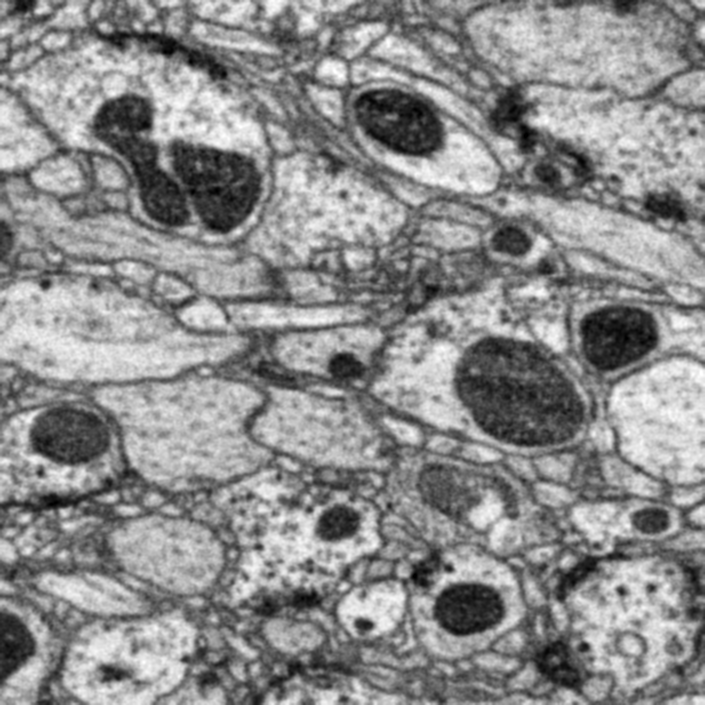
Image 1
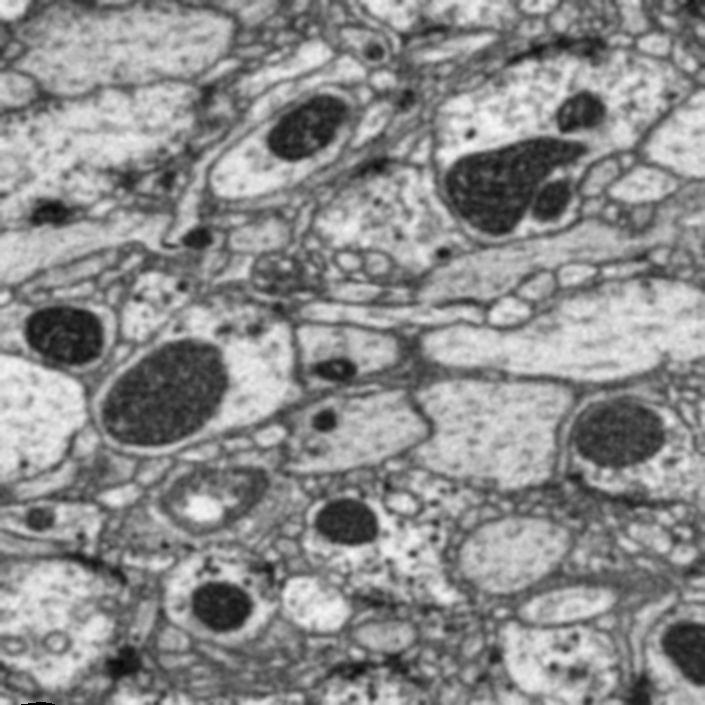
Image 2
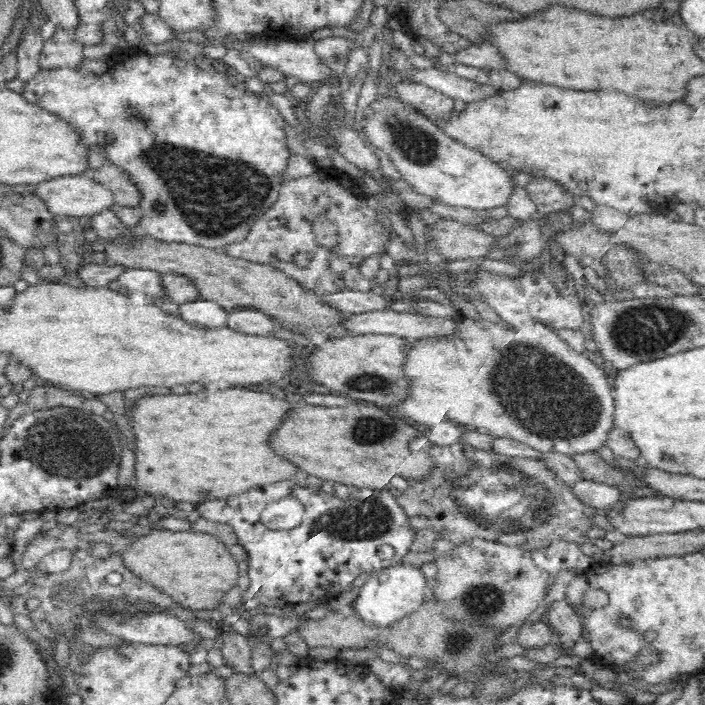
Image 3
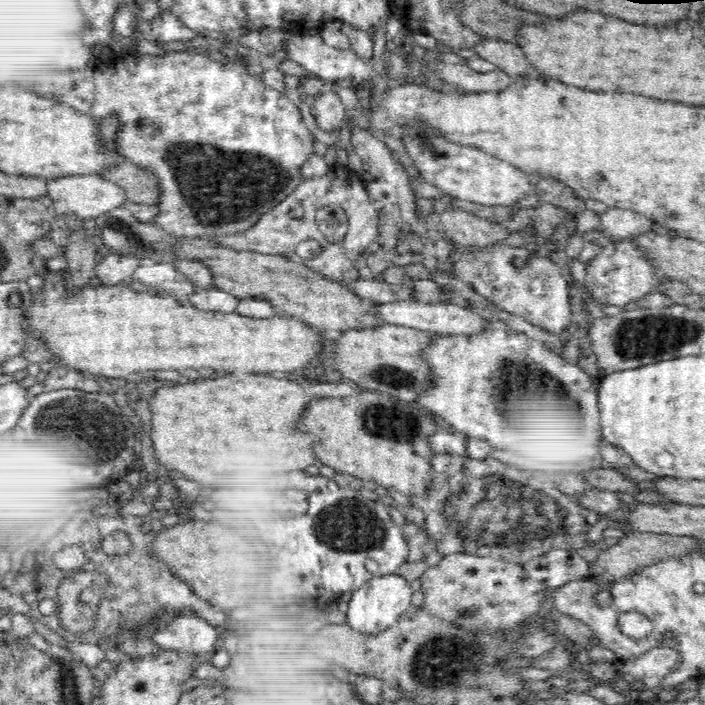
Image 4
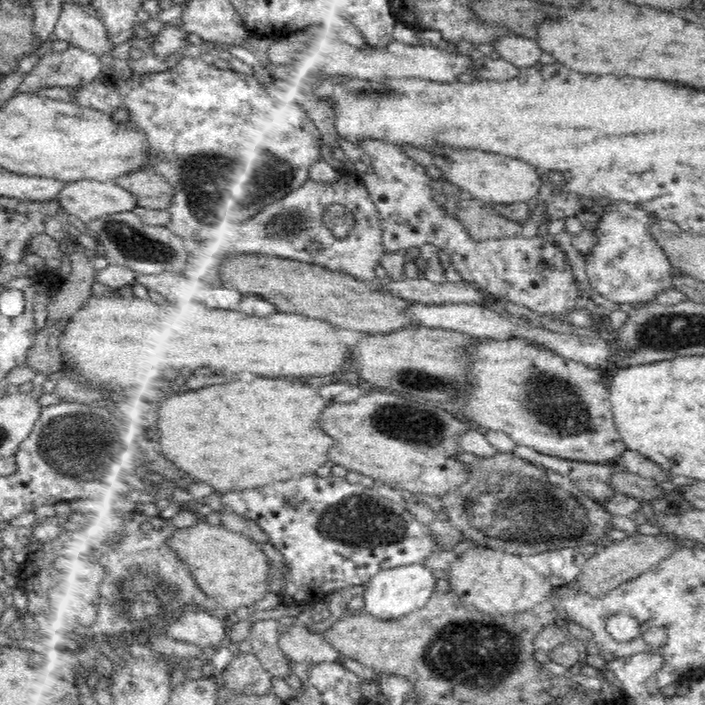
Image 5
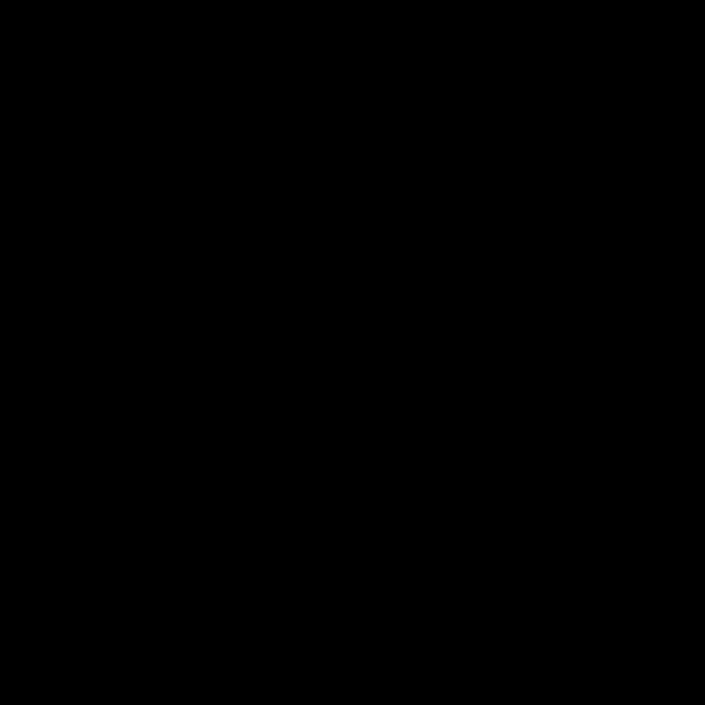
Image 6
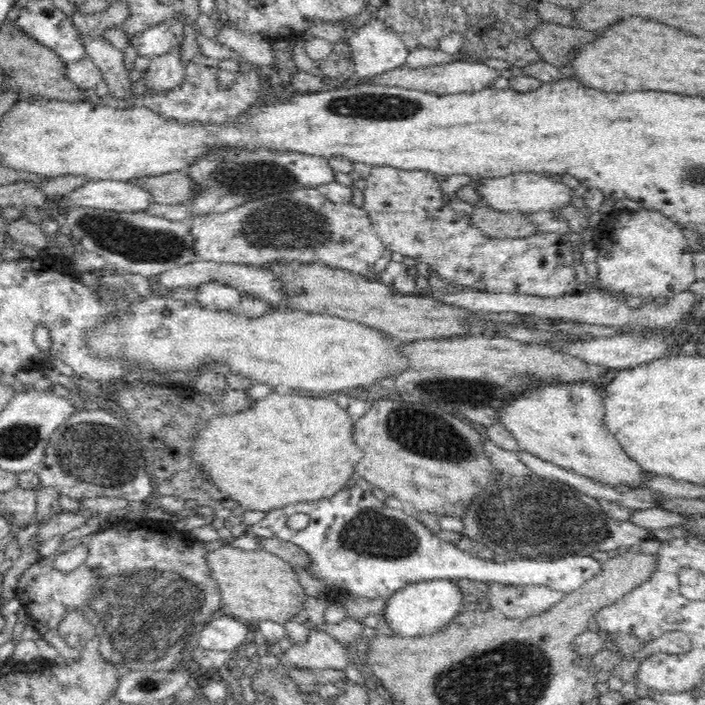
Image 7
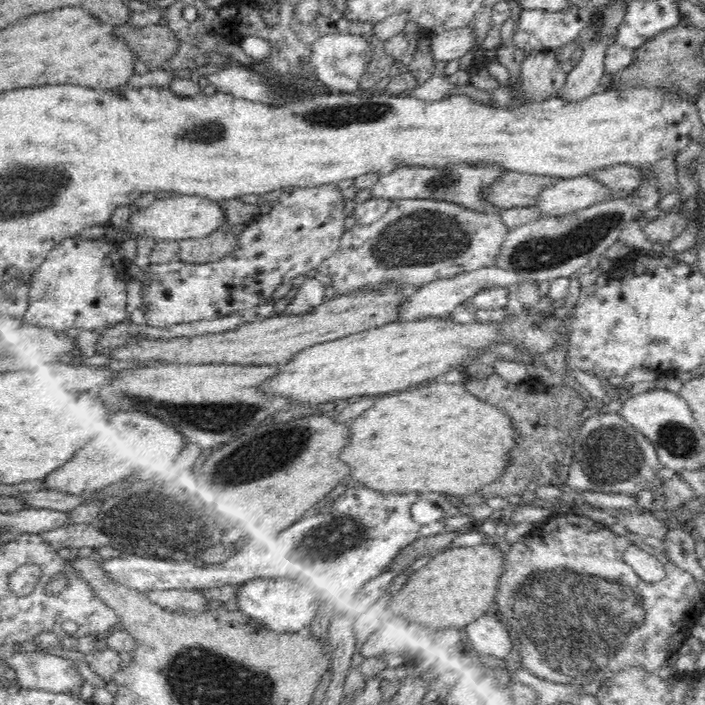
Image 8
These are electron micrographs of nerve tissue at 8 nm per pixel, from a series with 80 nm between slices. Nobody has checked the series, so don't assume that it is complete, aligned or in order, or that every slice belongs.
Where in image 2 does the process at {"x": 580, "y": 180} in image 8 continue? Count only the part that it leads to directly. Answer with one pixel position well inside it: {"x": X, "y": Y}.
{"x": 642, "y": 184}

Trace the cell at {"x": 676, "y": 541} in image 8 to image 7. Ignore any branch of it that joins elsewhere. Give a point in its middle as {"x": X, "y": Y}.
{"x": 30, "y": 548}

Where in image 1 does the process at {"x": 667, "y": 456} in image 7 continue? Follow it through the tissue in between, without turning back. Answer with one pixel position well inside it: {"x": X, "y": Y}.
{"x": 677, "y": 420}

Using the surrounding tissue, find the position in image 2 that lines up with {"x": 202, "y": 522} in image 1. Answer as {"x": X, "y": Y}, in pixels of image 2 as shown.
{"x": 490, "y": 520}

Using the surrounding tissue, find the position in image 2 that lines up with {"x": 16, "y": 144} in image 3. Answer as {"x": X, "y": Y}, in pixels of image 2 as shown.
{"x": 693, "y": 138}

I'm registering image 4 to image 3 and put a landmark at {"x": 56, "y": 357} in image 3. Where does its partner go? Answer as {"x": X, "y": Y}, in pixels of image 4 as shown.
{"x": 64, "y": 345}

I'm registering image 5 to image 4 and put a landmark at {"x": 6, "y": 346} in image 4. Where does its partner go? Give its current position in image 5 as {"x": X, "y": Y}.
{"x": 3, "y": 356}

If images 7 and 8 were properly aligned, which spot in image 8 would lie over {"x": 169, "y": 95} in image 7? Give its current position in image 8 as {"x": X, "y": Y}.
{"x": 540, "y": 83}

